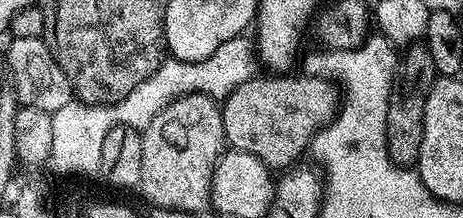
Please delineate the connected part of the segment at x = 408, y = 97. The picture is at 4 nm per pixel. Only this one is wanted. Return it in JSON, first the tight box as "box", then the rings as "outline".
{"box":[386,41,439,168],"outline":[[[425,41],[411,43],[399,54],[386,122],[386,148],[390,160],[399,167],[413,168],[420,157],[420,141],[424,141],[424,105],[428,105],[428,93],[437,78],[439,73]]]}

